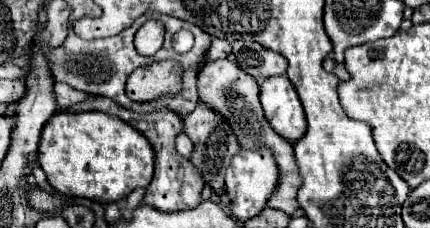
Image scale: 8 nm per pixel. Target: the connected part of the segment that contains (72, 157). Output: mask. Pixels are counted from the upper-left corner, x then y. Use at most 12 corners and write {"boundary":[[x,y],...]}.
{"boundary":[[58,111],[38,163],[58,193],[114,203],[154,151],[114,115]]}

